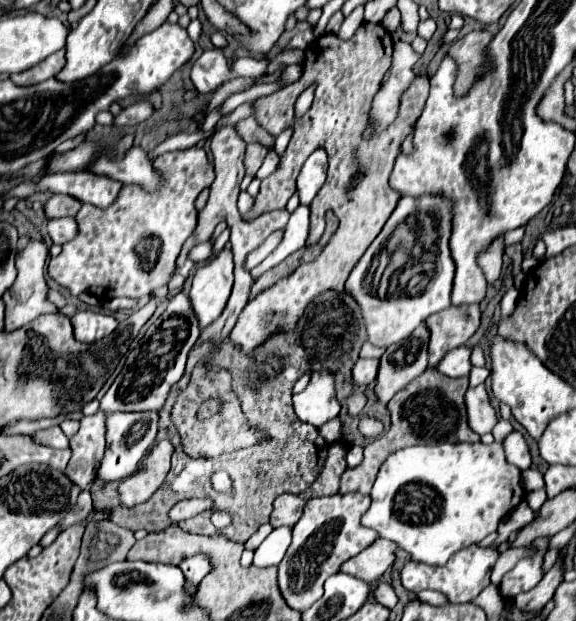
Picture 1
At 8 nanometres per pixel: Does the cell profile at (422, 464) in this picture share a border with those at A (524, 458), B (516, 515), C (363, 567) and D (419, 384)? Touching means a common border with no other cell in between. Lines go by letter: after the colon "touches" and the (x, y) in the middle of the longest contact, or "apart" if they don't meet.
A: touches (507, 460)
B: touches (509, 512)
C: touches (390, 540)
D: touches (416, 445)

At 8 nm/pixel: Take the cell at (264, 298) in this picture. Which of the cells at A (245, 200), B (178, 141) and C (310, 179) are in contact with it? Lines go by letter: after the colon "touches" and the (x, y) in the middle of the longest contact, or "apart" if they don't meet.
A: touches (252, 208)
B: apart
C: touches (326, 171)

